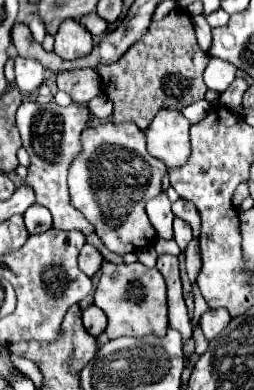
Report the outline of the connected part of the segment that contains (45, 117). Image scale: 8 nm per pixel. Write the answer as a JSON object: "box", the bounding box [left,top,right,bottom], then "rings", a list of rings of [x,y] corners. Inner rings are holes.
{"box":[16,101,94,235],"rings":[[[24,101],[16,113],[16,127],[22,135],[22,147],[30,155],[28,177],[24,179],[24,183],[34,191],[36,203],[50,209],[54,217],[54,229],[80,231],[84,235],[94,233],[94,225],[78,209],[70,205],[66,175],[72,161],[82,151],[80,135],[86,129],[88,119],[90,119],[88,107],[78,103],[72,103],[68,107],[58,107],[54,101],[48,105],[42,105],[36,101]]]}

